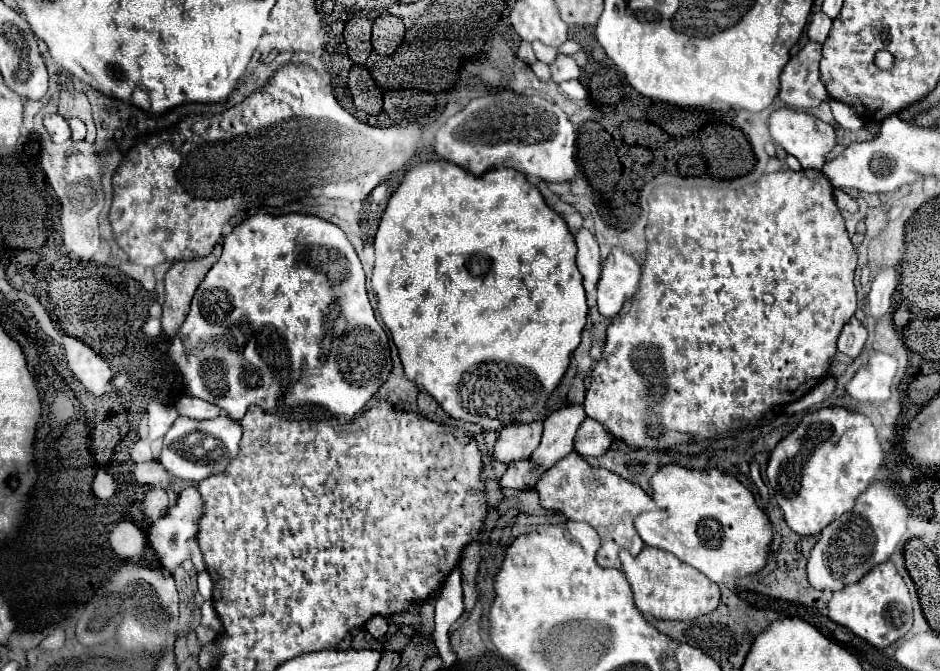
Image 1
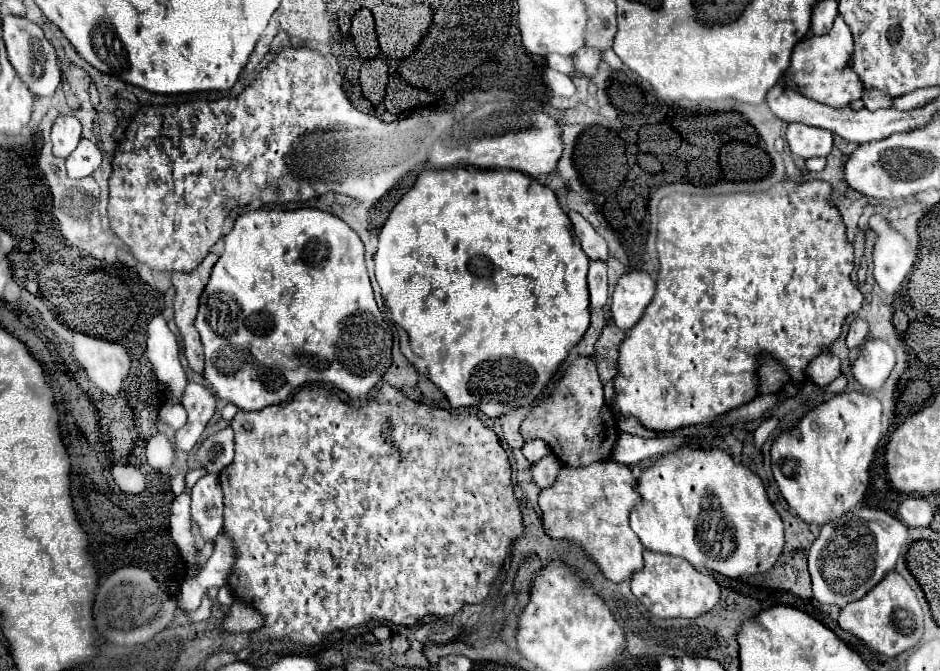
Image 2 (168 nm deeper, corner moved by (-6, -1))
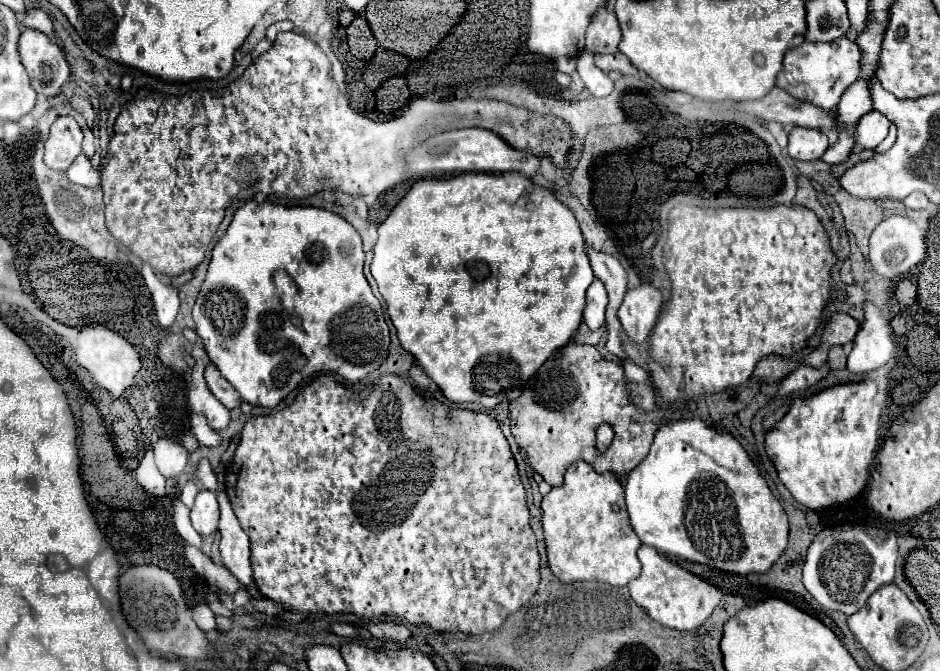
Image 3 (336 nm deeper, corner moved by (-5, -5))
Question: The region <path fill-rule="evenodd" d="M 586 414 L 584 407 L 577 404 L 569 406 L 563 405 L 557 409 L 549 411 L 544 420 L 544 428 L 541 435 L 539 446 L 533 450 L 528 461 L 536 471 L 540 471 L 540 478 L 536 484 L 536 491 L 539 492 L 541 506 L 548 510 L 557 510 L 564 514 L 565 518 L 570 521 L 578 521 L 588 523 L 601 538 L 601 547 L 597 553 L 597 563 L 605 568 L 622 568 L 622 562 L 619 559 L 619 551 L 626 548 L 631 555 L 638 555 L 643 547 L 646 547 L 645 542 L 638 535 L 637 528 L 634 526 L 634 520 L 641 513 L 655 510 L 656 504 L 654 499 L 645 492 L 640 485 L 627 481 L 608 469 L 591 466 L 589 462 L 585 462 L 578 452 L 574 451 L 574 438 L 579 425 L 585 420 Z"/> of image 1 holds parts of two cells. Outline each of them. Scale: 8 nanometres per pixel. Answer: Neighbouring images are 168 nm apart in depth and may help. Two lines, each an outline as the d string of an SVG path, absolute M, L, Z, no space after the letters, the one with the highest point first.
M579 404L563 405L549 411L543 417L544 428L539 446L528 458L533 469L545 474L560 459L573 452L575 433L585 418L584 407Z
M574 451L560 459L547 473L542 474L535 487L539 492L541 506L557 510L570 521L588 523L601 538L597 563L605 568L622 568L619 551L626 548L631 555L638 555L645 542L638 535L634 520L641 513L655 510L654 499L640 485L627 481L608 469L591 466L578 452Z

